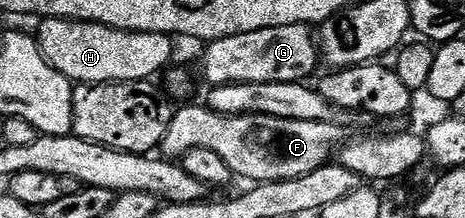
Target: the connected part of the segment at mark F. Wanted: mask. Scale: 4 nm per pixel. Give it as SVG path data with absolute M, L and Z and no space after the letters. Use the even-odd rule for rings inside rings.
M190 104L179 105L174 111L160 147L161 157L181 160L192 148L208 148L208 152L216 152L216 156L228 164L231 175L238 177L239 174L250 184L287 182L308 176L308 172L327 165L343 141L343 127L332 122L284 120L258 114L222 115L206 104L186 105Z

